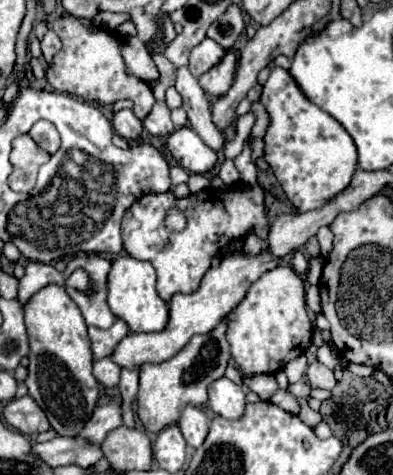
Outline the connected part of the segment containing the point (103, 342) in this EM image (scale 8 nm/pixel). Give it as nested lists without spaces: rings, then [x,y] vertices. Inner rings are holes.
[[[116,321],[110,329],[98,329],[98,327],[88,327],[88,337],[92,343],[92,359],[102,359],[112,353],[112,349],[118,345],[118,341],[128,335],[128,327],[124,321]]]

